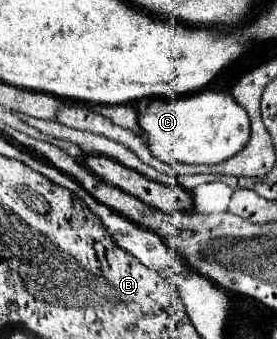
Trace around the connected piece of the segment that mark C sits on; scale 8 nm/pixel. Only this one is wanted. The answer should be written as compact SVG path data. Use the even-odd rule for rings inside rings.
M199 91L175 99L151 99L143 115L139 115L139 127L153 157L171 165L215 165L227 161L247 145L251 133L245 109L229 93L217 91Z

